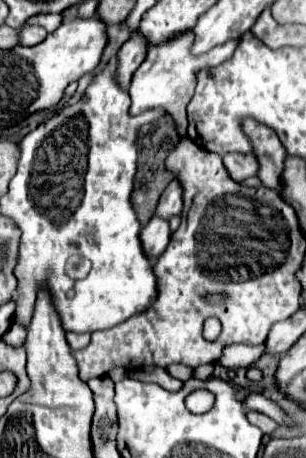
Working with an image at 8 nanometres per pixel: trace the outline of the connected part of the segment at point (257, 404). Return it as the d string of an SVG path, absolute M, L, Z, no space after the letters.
M250 393L250 395L244 399L244 405L246 405L248 409L260 411L260 413L264 413L264 415L272 417L276 423L284 423L284 421L286 421L286 417L284 417L282 409L280 409L276 403L268 401L264 395L258 395L258 393Z

